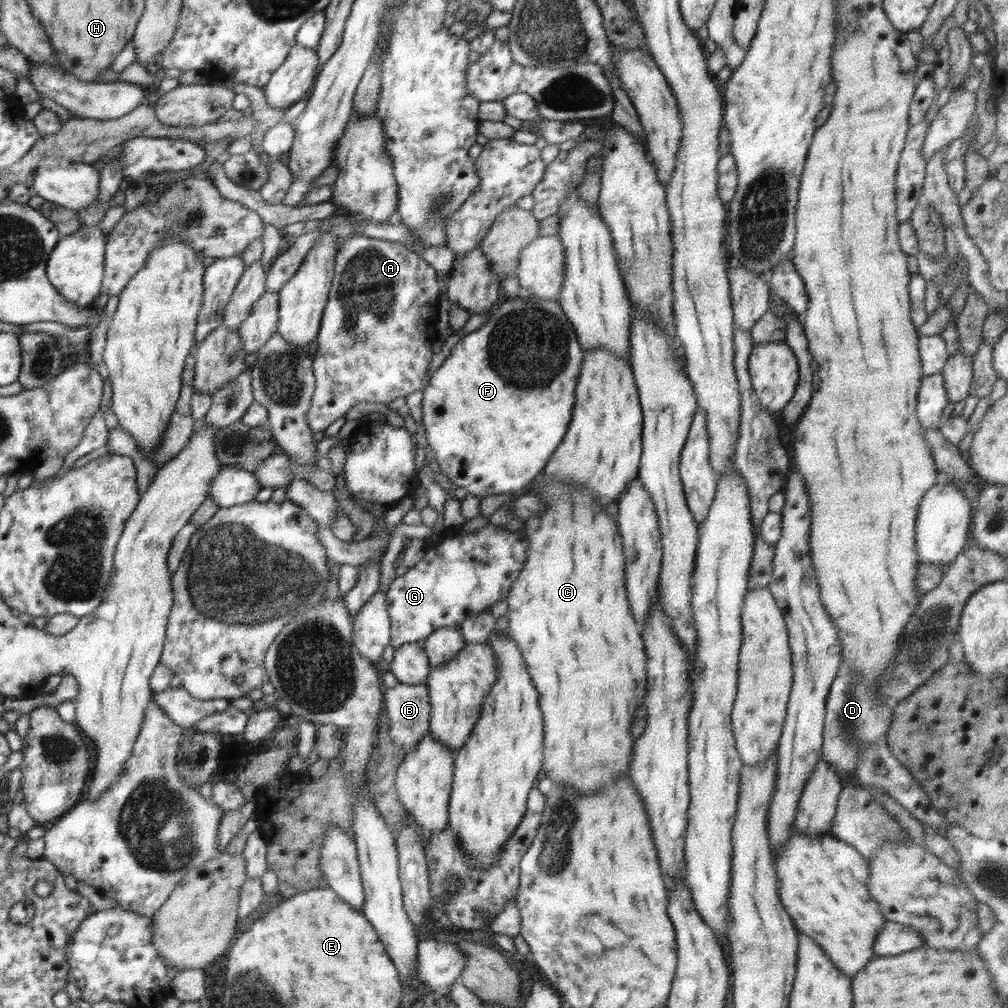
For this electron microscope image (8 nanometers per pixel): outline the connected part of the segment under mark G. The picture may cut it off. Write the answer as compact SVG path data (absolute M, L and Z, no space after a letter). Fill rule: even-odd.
M488 524L476 533L458 529L454 536L428 549L416 564L396 577L386 591L390 617L390 645L394 648L428 638L446 625L460 627L465 616L490 610L496 601L506 600L508 591L526 563L528 540L521 530L510 532Z

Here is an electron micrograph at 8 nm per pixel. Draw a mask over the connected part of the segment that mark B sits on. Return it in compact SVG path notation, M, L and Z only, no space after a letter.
M399 682L394 687L387 689L384 695L384 714L390 721L390 737L405 752L411 751L422 737L430 730L430 700L425 683Z

